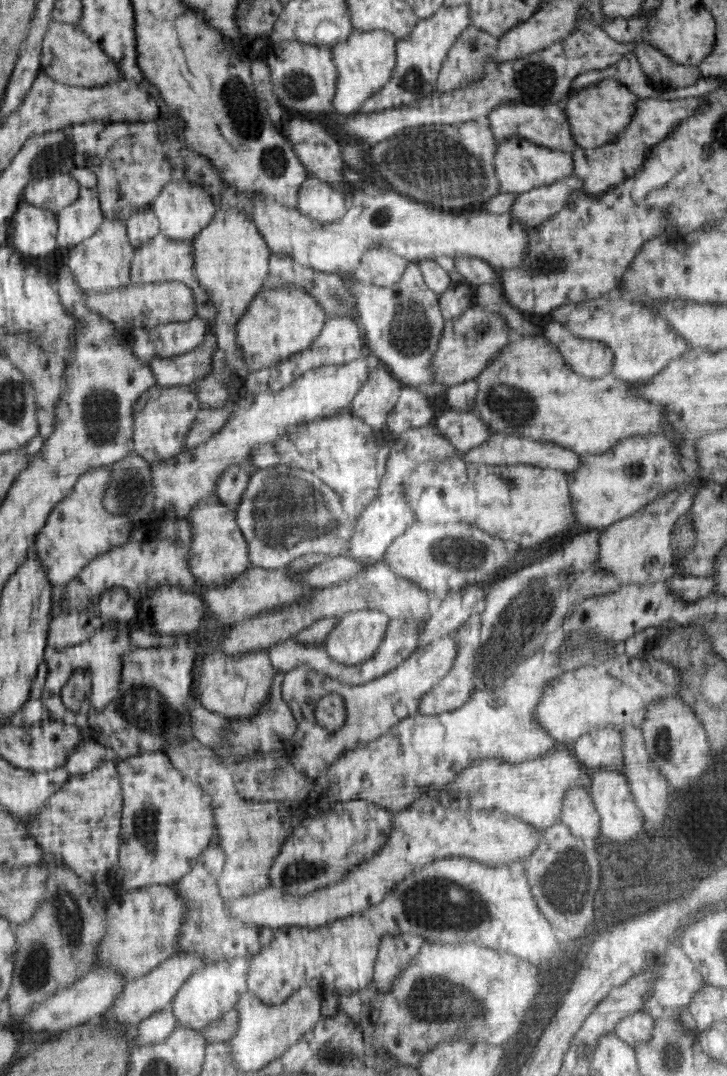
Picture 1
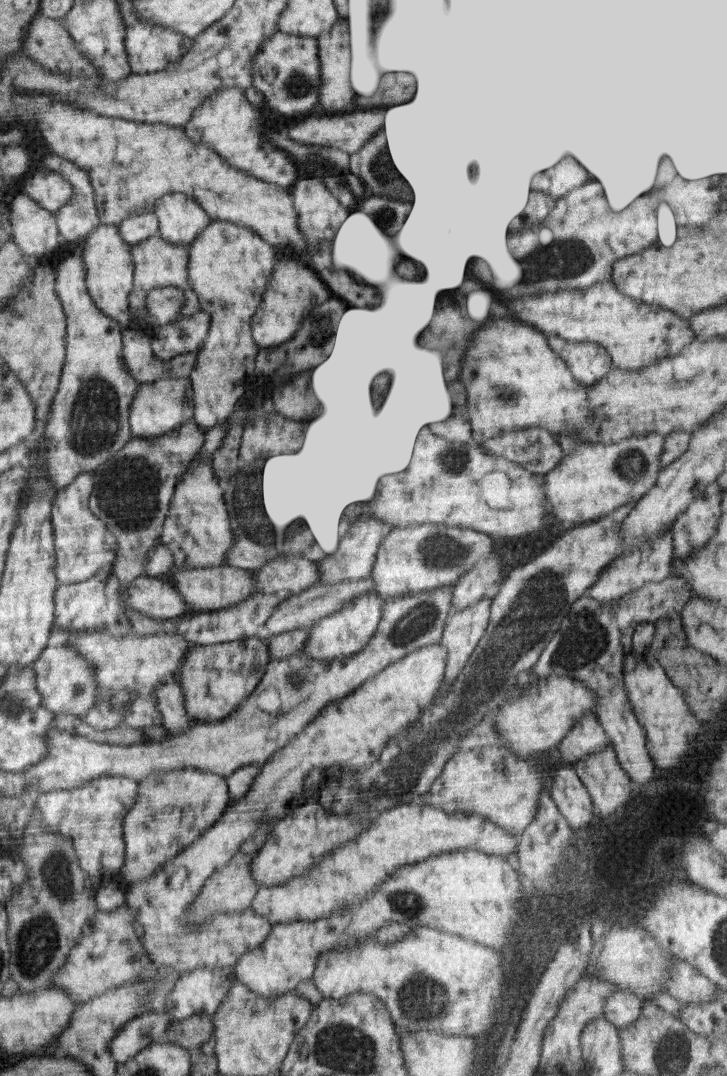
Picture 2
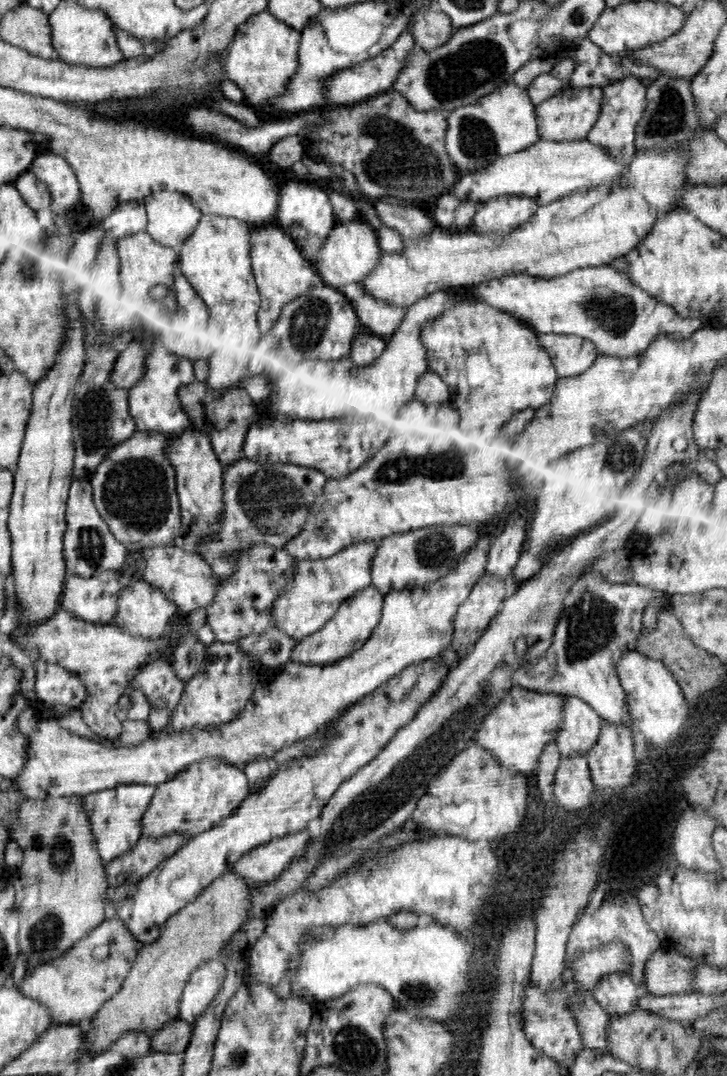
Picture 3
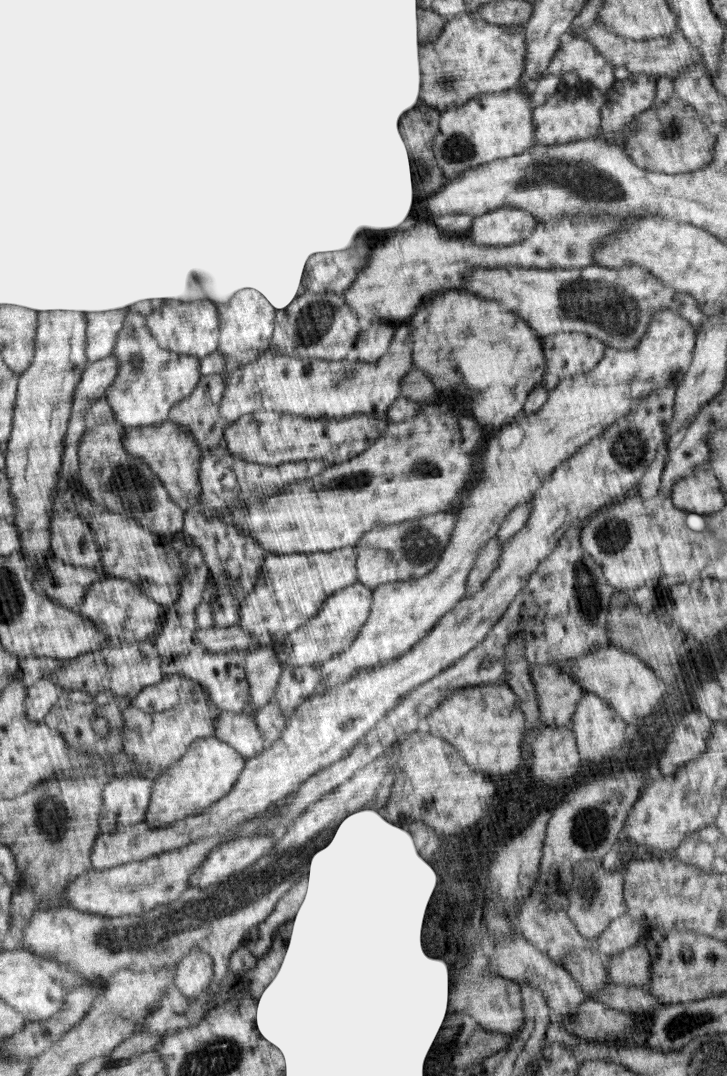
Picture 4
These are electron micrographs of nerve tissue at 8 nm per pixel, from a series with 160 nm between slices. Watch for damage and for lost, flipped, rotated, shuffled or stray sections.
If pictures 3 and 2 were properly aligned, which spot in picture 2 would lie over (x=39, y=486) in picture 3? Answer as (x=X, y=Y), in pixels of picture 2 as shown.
(x=32, y=483)

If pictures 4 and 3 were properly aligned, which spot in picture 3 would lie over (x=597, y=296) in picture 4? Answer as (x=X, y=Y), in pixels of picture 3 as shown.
(x=590, y=293)

